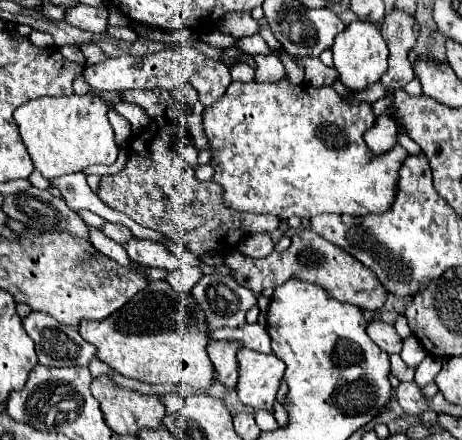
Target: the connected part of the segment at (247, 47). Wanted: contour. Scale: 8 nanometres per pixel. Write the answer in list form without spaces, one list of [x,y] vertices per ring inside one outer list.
[[[244,36],[244,38],[238,38],[236,40],[236,48],[242,50],[244,54],[250,54],[250,56],[256,56],[256,54],[270,54],[270,48],[268,44],[262,40],[262,36]]]

